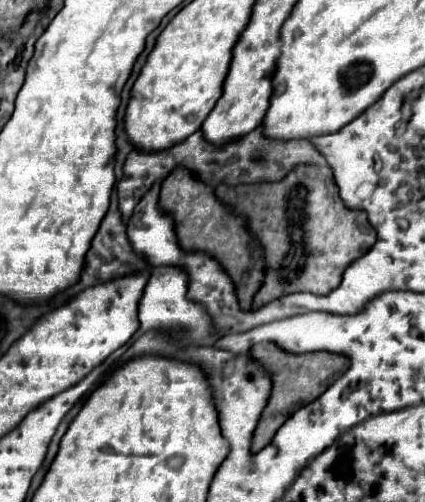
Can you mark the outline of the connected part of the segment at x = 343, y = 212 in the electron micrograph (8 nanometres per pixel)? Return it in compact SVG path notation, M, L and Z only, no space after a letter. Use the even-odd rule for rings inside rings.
M297 164L283 180L279 182L259 182L259 184L219 184L215 188L217 198L231 204L239 214L247 218L249 230L257 236L257 240L265 246L267 270L265 284L259 294L255 294L253 308L261 308L263 304L281 298L293 292L313 292L313 294L329 294L341 282L341 274L345 268L367 254L377 240L375 228L369 224L365 210L349 210L339 196L339 188L333 180L333 172L323 164Z

